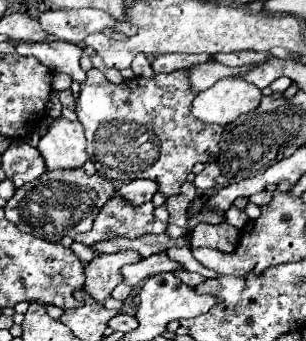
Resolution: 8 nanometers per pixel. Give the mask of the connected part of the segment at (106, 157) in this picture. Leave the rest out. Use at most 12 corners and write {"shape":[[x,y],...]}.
{"shape":[[186,70],[76,100],[88,156],[118,184],[174,196],[218,156],[222,126],[190,114]]}

